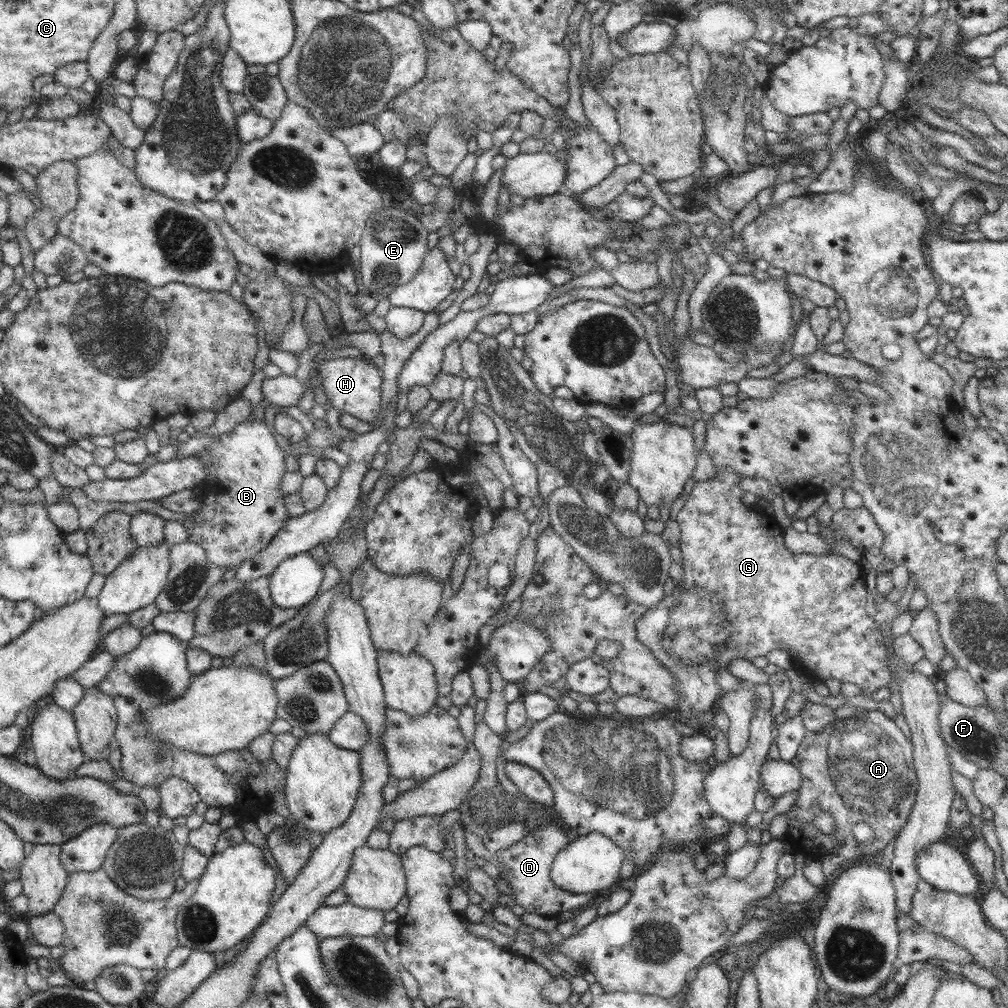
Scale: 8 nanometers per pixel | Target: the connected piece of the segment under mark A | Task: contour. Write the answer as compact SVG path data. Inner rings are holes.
M861 711L831 721L831 725L819 734L806 731L790 762L799 768L802 782L795 801L786 812L787 829L783 840L792 855L801 853L805 859L819 862L825 881L837 870L844 871L863 858L872 858L873 852L881 850L896 836L915 804L919 779L914 763L914 745L907 740L907 736L903 736L903 728L895 724L891 715L887 716L887 711ZM821 812L826 812L834 820L831 835L823 834L812 825L812 820Z

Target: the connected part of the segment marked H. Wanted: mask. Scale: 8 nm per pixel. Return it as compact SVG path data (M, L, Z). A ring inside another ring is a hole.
M363 356L338 357L319 363L317 372L321 375L323 392L331 407L374 425L380 412L381 371Z

